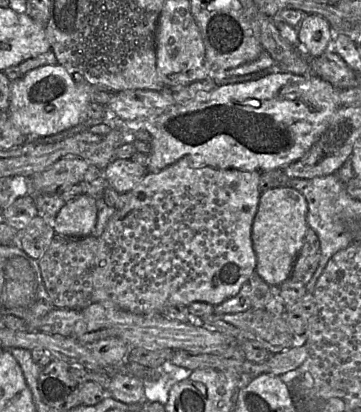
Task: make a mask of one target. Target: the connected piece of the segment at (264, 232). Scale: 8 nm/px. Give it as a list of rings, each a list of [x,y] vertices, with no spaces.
[[[290,186],[261,193],[252,225],[252,241],[257,256],[255,271],[269,286],[280,286],[291,276],[293,265],[309,229],[307,211],[305,197]]]

